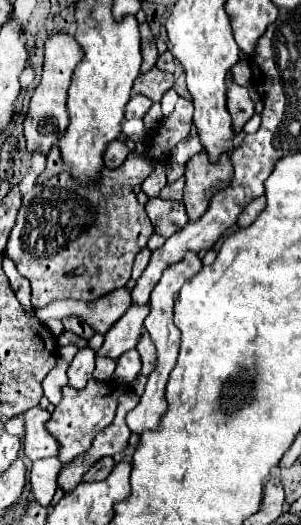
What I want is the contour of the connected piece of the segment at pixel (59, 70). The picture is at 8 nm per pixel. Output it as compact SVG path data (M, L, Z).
M53 33L47 41L45 41L45 61L43 61L43 75L41 75L41 83L37 85L33 97L31 97L31 105L29 105L29 113L25 117L25 139L27 139L27 151L41 151L41 153L49 153L49 149L59 141L59 137L65 133L67 123L69 123L69 113L67 113L67 89L69 89L69 81L73 75L73 69L77 67L77 63L83 59L83 49L81 45L75 41L73 35L69 33Z

